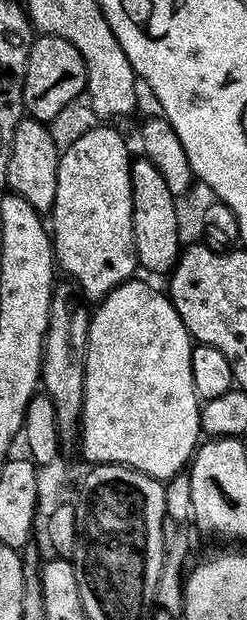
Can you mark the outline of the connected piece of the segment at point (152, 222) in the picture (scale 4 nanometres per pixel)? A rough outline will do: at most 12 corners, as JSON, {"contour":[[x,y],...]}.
{"contour":[[153,162],[130,170],[136,263],[171,273],[180,259],[177,197]]}

